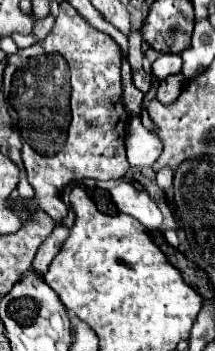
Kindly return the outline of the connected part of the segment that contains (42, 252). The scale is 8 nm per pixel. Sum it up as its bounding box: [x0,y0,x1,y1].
[32,225,68,275]

